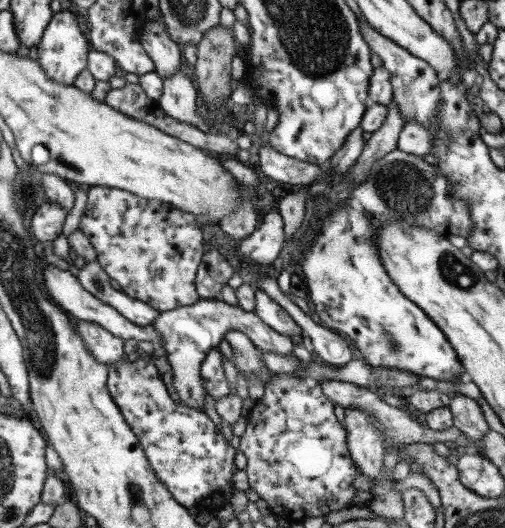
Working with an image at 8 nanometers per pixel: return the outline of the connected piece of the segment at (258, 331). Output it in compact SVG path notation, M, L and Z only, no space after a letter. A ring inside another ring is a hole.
M200 298L199 302L193 305L161 312L153 326L163 336L163 341L159 345L167 353L166 358L173 371L173 385L177 389L181 401L203 412L205 394L208 393L207 389L205 389L205 383L201 379L203 360L207 358L207 354L214 347L218 347L220 341L223 341L227 331L239 329L239 331L246 333L251 338L251 341L262 350L285 354L285 356L293 354L289 336L275 331L255 312L247 312L238 305L229 305L223 300L204 300Z

